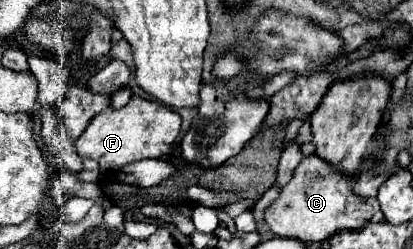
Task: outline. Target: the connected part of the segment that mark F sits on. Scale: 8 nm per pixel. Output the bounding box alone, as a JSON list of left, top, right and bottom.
[76,97,182,169]

